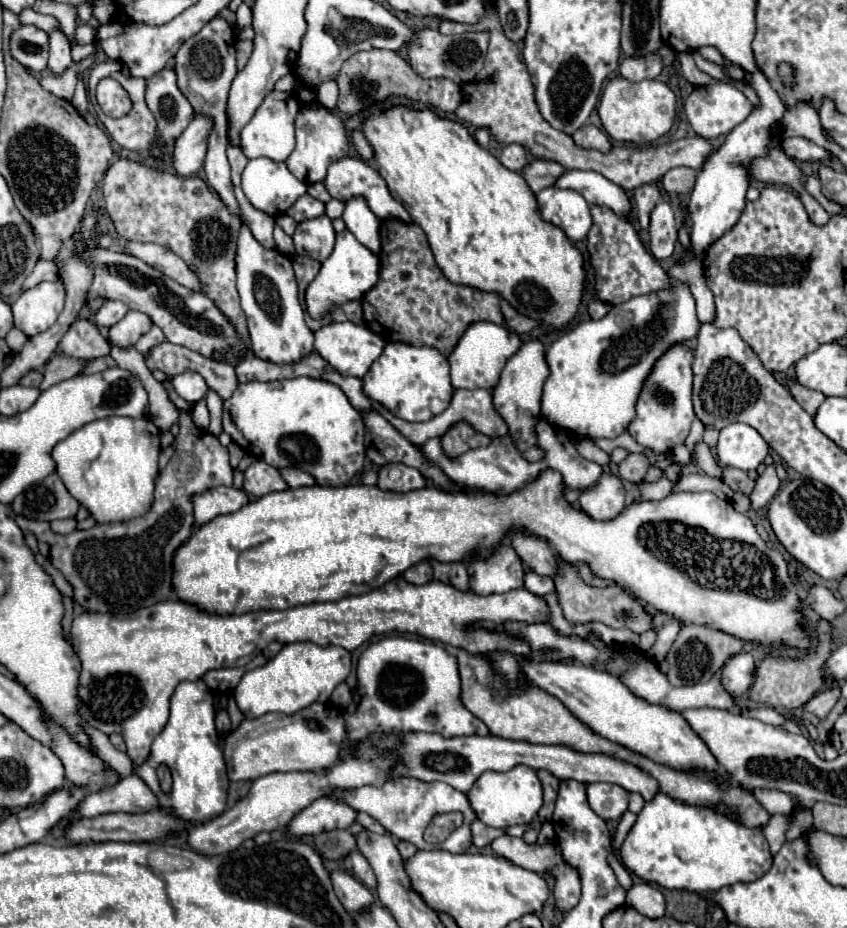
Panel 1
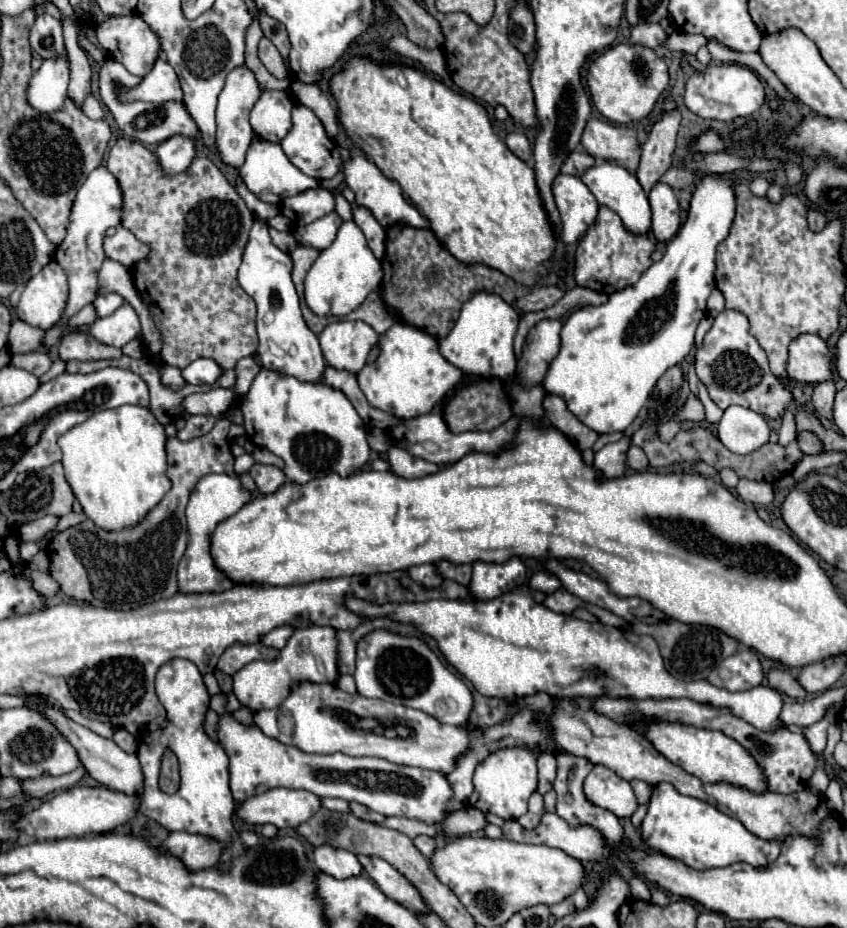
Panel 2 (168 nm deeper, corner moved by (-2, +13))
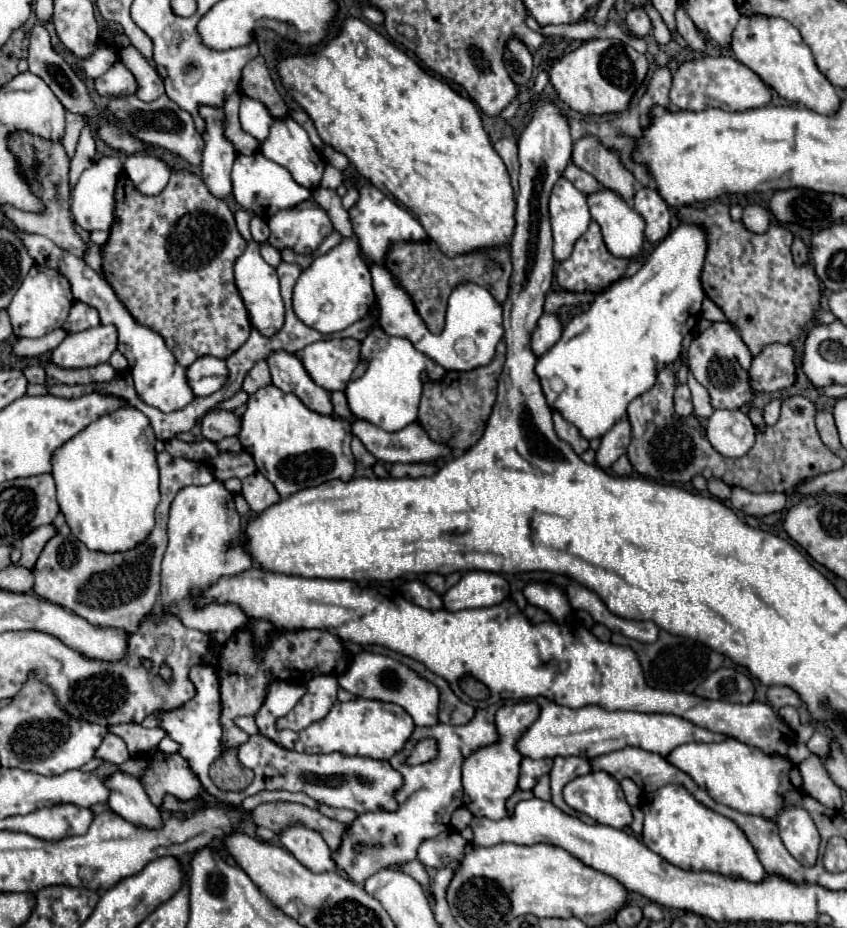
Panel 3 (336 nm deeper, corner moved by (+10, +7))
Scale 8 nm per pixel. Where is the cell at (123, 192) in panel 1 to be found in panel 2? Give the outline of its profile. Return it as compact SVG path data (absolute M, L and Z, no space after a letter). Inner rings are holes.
M120 139L108 155L108 171L116 177L124 205L122 205L122 225L130 229L140 241L152 245L152 255L138 261L132 267L134 285L138 293L148 301L150 313L162 331L164 347L160 359L176 369L186 367L200 357L214 359L222 373L226 373L238 359L250 357L256 353L256 305L250 295L236 281L236 271L242 261L244 245L248 241L248 231L254 223L252 211L246 207L244 199L236 189L226 181L220 169L210 159L194 159L192 165L178 173L166 175L158 165L158 157L152 149L144 147L138 141Z

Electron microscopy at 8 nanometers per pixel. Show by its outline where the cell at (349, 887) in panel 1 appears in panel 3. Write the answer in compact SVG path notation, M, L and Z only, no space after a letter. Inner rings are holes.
M290 823L280 833L280 843L308 869L314 869L314 873L322 871L336 871L336 865L332 861L332 851L326 845L324 837L306 827L304 823Z

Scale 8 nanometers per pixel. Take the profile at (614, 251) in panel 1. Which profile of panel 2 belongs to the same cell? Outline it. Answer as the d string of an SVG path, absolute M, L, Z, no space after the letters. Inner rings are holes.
M602 205L596 221L592 223L592 227L586 231L586 235L578 245L576 265L574 265L576 283L580 287L588 287L606 295L626 289L634 285L640 279L640 275L652 265L652 257L650 257L652 251L654 251L654 243L646 235L628 231L616 213Z

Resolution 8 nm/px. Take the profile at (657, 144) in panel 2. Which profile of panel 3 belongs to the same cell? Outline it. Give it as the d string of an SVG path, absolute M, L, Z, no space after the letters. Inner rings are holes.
M658 67L652 73L652 79L648 83L646 95L640 99L640 123L642 127L648 125L648 111L650 105L666 105L668 107L668 93L670 93L670 81L672 81L672 73L668 67Z

